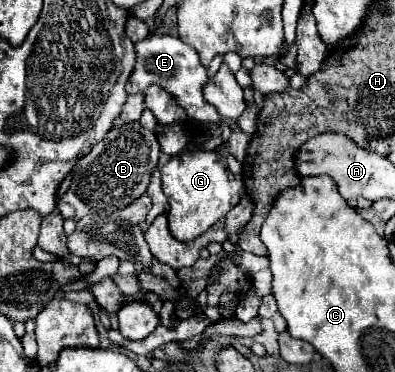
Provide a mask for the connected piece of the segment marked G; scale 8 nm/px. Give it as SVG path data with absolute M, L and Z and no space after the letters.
M187 151L181 157L171 157L161 167L161 179L163 193L169 201L169 231L183 243L197 239L215 223L219 223L243 195L243 181L229 171L225 155L215 151Z

